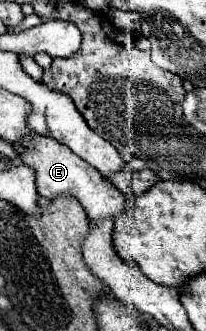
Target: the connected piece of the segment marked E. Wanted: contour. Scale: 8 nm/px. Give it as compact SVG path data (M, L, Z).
M35 136L35 152L19 152L19 154L27 160L27 164L31 164L31 168L35 168L37 188L43 198L47 200L55 200L57 196L75 198L79 200L91 222L115 220L117 216L129 210L125 194L113 184L107 184L107 180L103 180L99 172L95 172L95 168L91 168L79 156L71 154L69 148L63 148L63 144L55 144L55 140L47 140L47 136Z

